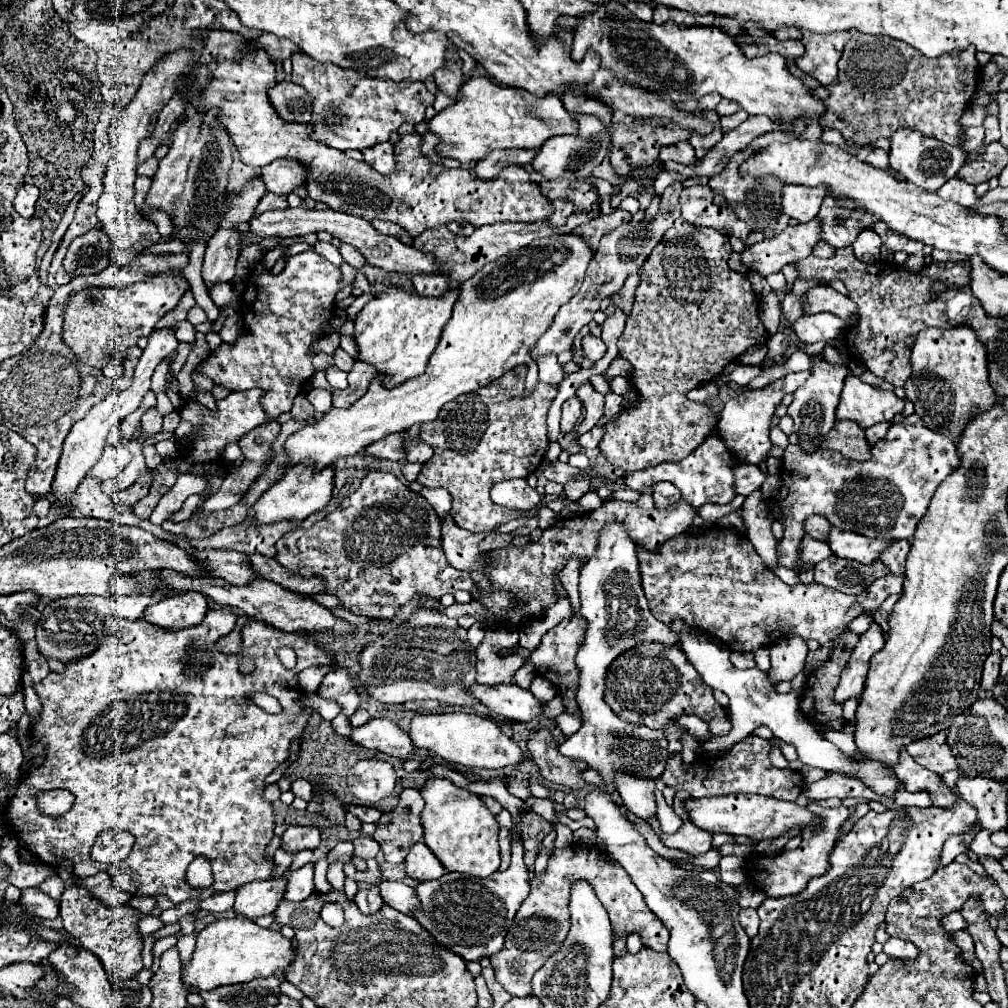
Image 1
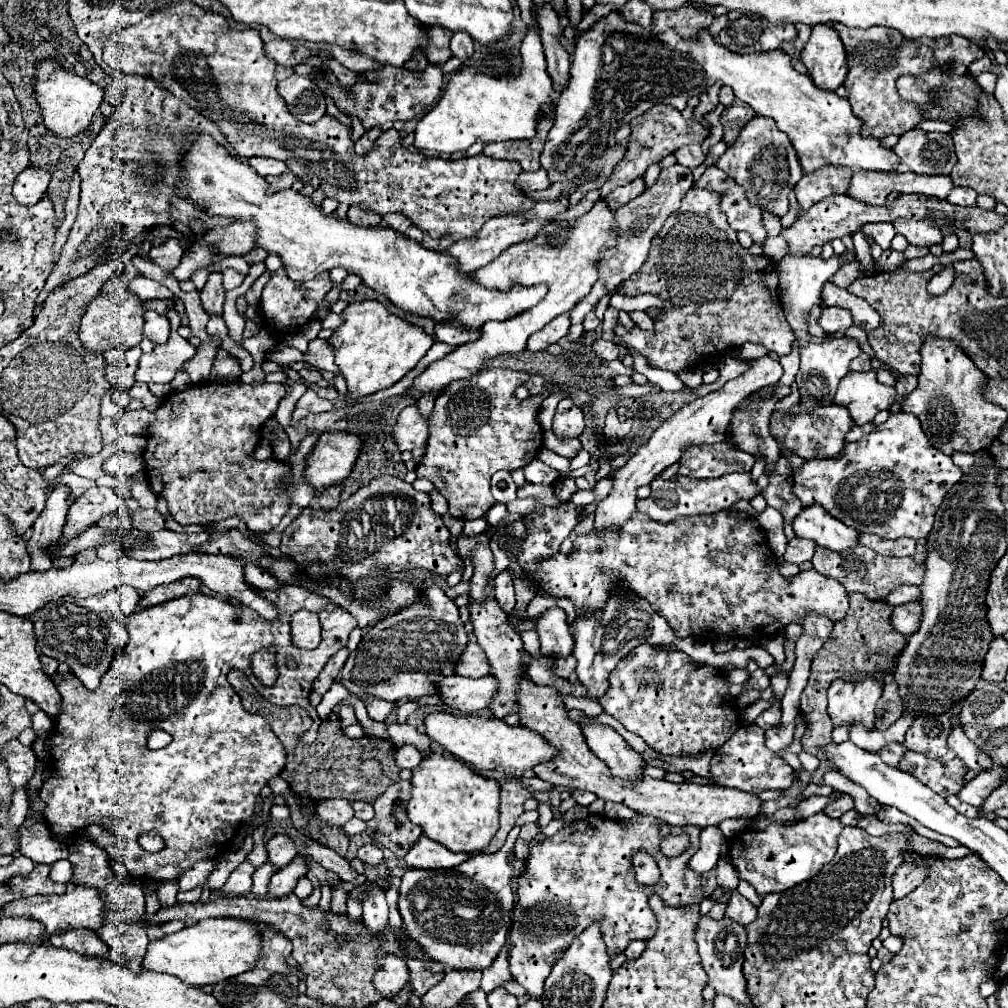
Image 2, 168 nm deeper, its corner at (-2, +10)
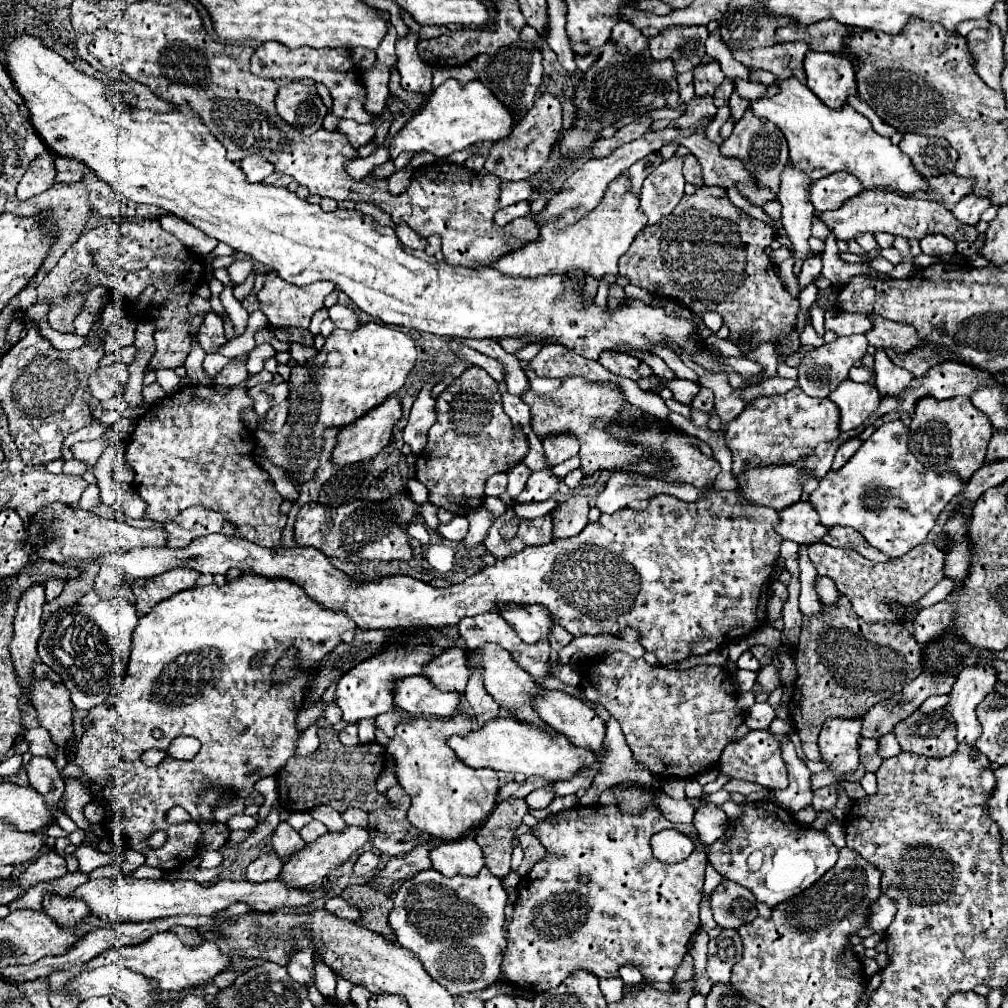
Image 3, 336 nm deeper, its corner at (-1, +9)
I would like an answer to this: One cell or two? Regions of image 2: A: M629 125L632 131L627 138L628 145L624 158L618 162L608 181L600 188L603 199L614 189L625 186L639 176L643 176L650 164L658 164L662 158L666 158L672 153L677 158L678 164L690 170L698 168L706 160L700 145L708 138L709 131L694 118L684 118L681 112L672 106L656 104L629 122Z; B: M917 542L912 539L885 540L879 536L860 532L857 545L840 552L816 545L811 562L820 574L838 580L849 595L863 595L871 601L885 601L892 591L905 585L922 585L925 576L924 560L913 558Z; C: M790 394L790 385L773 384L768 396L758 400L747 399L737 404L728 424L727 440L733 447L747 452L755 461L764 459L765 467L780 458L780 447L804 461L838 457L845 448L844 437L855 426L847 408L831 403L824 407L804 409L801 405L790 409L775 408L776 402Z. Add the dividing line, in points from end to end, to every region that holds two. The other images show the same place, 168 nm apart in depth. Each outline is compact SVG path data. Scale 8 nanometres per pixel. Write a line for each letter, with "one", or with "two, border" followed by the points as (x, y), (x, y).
A: two, border (699, 145), (697, 143), (682, 145), (672, 152)
B: two, border (857, 544), (871, 547), (882, 555), (896, 557), (912, 556)
C: two, border (775, 408), (769, 416), (768, 430), (779, 447)

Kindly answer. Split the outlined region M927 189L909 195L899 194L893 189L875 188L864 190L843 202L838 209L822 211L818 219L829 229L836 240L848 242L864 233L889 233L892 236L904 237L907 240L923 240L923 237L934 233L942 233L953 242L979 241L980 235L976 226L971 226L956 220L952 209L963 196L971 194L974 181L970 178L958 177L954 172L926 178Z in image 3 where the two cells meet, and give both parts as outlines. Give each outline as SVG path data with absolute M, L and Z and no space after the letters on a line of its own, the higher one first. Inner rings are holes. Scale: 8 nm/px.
M954 172L926 178L927 189L919 189L909 196L935 203L943 204L946 209L952 211L963 196L971 194L974 181L970 178L958 177Z
M875 188L864 190L854 195L847 202L843 202L838 209L822 211L818 219L829 229L836 240L848 242L864 233L889 233L892 236L904 237L907 240L923 240L923 237L934 233L942 233L953 242L979 241L980 235L976 226L971 226L956 220L952 211L943 204L913 198L909 195L899 194L893 189Z

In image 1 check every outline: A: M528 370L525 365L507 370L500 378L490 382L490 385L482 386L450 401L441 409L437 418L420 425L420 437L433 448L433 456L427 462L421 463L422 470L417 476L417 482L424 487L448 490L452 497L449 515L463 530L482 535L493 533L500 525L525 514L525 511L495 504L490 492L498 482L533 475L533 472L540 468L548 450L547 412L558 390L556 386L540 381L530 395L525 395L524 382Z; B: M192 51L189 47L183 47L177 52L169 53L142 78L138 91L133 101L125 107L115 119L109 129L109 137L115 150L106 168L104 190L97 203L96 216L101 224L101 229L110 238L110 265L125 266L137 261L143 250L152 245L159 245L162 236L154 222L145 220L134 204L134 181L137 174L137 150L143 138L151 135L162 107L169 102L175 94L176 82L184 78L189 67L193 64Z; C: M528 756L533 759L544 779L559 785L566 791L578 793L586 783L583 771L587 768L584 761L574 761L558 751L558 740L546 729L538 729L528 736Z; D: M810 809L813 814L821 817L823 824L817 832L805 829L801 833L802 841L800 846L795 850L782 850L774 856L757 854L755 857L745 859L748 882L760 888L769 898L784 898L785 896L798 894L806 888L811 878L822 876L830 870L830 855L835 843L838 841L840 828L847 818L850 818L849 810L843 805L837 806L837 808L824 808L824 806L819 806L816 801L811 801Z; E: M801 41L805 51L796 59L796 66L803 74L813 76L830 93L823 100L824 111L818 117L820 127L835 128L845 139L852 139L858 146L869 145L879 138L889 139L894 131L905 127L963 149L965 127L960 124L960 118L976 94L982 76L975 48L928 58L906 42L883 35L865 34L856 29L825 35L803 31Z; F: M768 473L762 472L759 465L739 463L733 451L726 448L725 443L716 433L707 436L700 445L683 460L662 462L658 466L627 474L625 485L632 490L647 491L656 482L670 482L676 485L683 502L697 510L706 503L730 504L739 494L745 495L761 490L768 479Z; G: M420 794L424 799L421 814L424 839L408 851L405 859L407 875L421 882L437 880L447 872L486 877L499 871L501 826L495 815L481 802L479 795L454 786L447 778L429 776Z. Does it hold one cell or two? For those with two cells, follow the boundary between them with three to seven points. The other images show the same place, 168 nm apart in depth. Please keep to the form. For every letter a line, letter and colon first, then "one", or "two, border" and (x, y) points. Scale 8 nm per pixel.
A: one
B: one
C: one
D: one
E: two, border (849, 31), (849, 39), (845, 43), (836, 65), (836, 79), (833, 83), (824, 86)
F: two, border (739, 463), (735, 467), (735, 488), (738, 494)
G: two, border (423, 841), (435, 856), (447, 870)

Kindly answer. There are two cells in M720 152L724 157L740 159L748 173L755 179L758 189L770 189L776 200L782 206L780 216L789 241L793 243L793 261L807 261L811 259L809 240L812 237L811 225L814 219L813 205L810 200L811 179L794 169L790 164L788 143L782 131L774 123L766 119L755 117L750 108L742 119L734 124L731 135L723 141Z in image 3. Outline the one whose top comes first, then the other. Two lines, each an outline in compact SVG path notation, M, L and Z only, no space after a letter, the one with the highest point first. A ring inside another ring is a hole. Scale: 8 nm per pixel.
M748 108L742 119L734 124L731 135L723 141L720 152L724 157L740 159L746 171L755 179L758 189L770 189L775 196L779 194L781 175L789 166L790 157L785 136L774 123L755 117Z
M789 164L781 175L779 194L776 196L782 206L781 223L793 243L793 261L805 262L814 257L808 240L812 237L811 225L816 211L810 200L811 182L810 177Z

